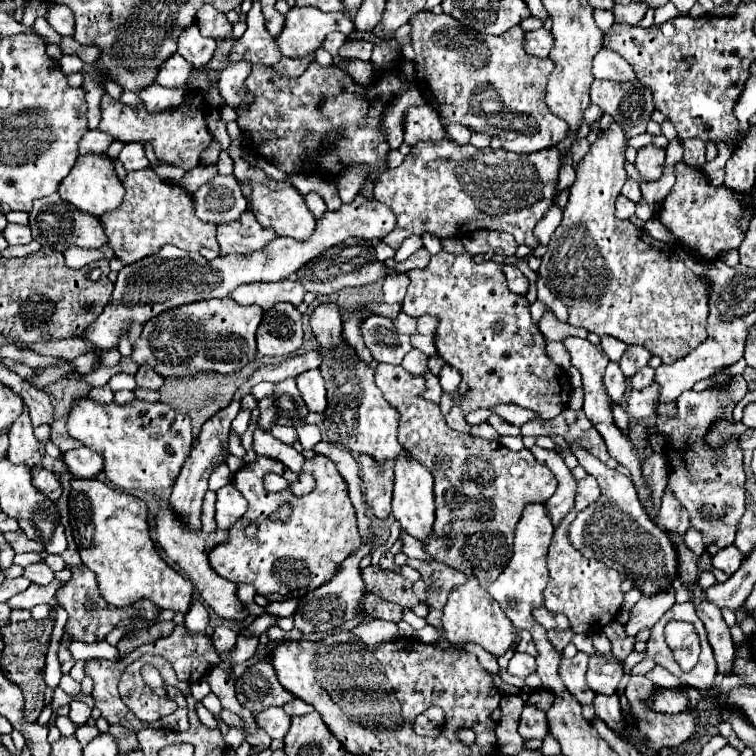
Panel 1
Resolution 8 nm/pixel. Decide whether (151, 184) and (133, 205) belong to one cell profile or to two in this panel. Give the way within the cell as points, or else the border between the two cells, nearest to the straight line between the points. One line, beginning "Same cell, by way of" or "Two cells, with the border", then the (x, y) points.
Same cell, by way of (143, 195)

